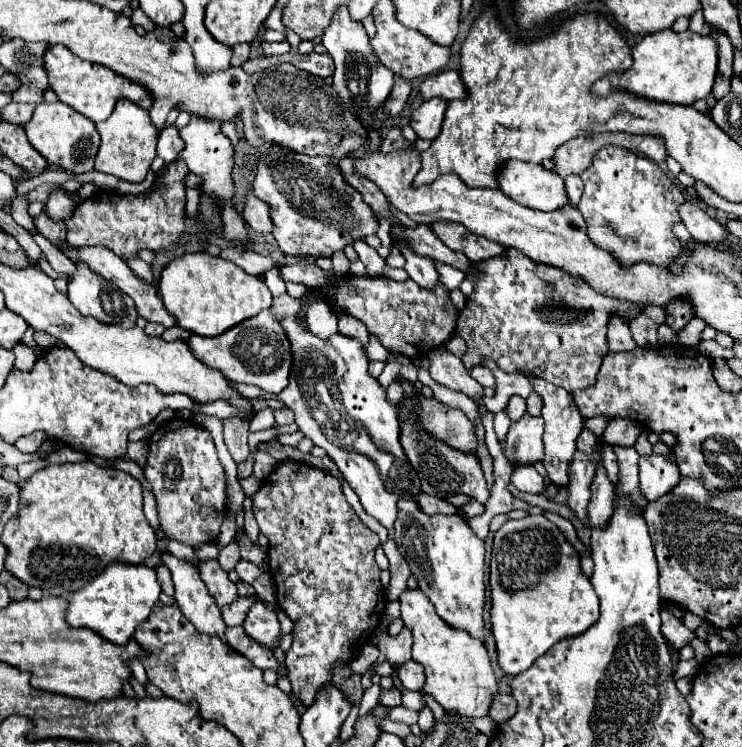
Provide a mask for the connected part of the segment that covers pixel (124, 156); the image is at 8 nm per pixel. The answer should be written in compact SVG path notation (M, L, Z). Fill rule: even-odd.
M120 99L114 107L110 119L96 125L98 133L102 133L102 143L94 159L94 171L114 175L128 183L142 183L154 157L156 157L156 127L152 125L146 111L142 111L136 103L128 99Z

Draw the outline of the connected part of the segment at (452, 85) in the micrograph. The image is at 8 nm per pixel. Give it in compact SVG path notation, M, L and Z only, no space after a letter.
M440 71L436 75L426 77L420 83L420 93L424 99L432 99L432 97L442 97L442 99L464 99L466 95L466 85L462 81L462 77L458 75L458 71Z

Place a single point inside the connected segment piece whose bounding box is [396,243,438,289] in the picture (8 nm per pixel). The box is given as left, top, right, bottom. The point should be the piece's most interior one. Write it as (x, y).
(422, 270)

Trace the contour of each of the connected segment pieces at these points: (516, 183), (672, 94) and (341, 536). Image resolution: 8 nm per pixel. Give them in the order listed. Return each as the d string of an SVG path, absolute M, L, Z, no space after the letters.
M508 161L498 173L498 183L504 195L530 209L556 211L570 205L560 175L536 163Z
M664 29L658 33L650 33L642 41L638 41L632 47L632 59L634 63L624 75L610 75L598 79L590 91L598 97L606 97L612 91L622 91L654 103L692 105L698 99L706 99L712 91L718 51L716 41L710 35L702 37L692 31L674 33L672 29Z
M282 461L280 467L254 493L252 511L260 531L270 541L268 567L276 583L276 603L294 623L294 643L286 653L288 679L292 683L294 695L304 705L310 705L320 685L330 683L330 667L334 661L350 661L354 653L380 627L386 605L380 583L380 567L374 561L380 539L358 519L354 509L348 505L340 489L340 481L326 471L306 463L298 463L296 475L296 461Z

